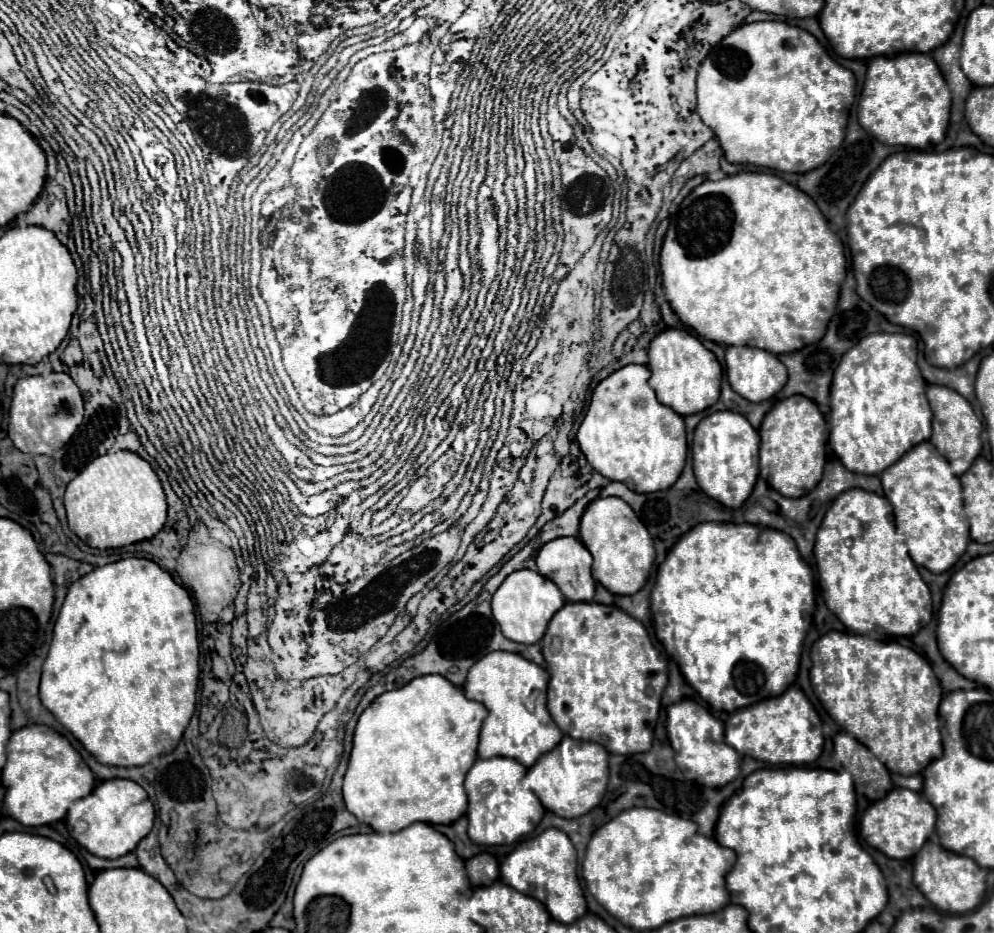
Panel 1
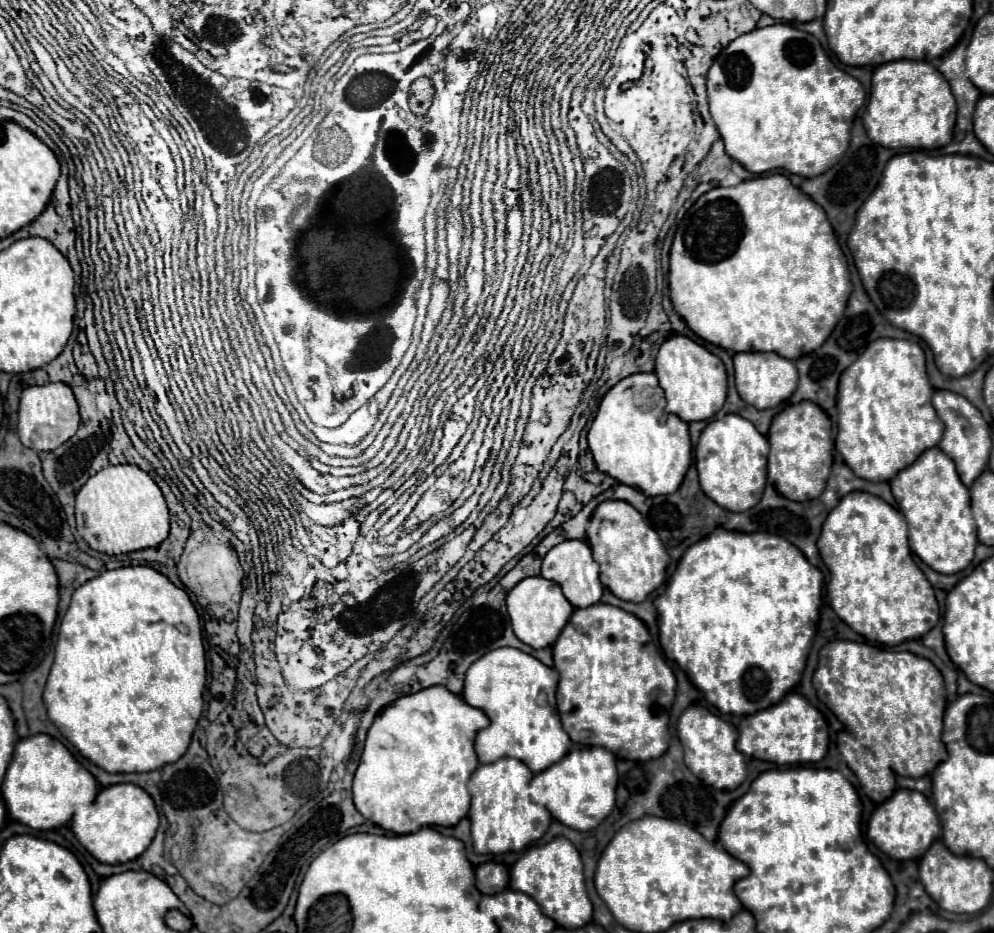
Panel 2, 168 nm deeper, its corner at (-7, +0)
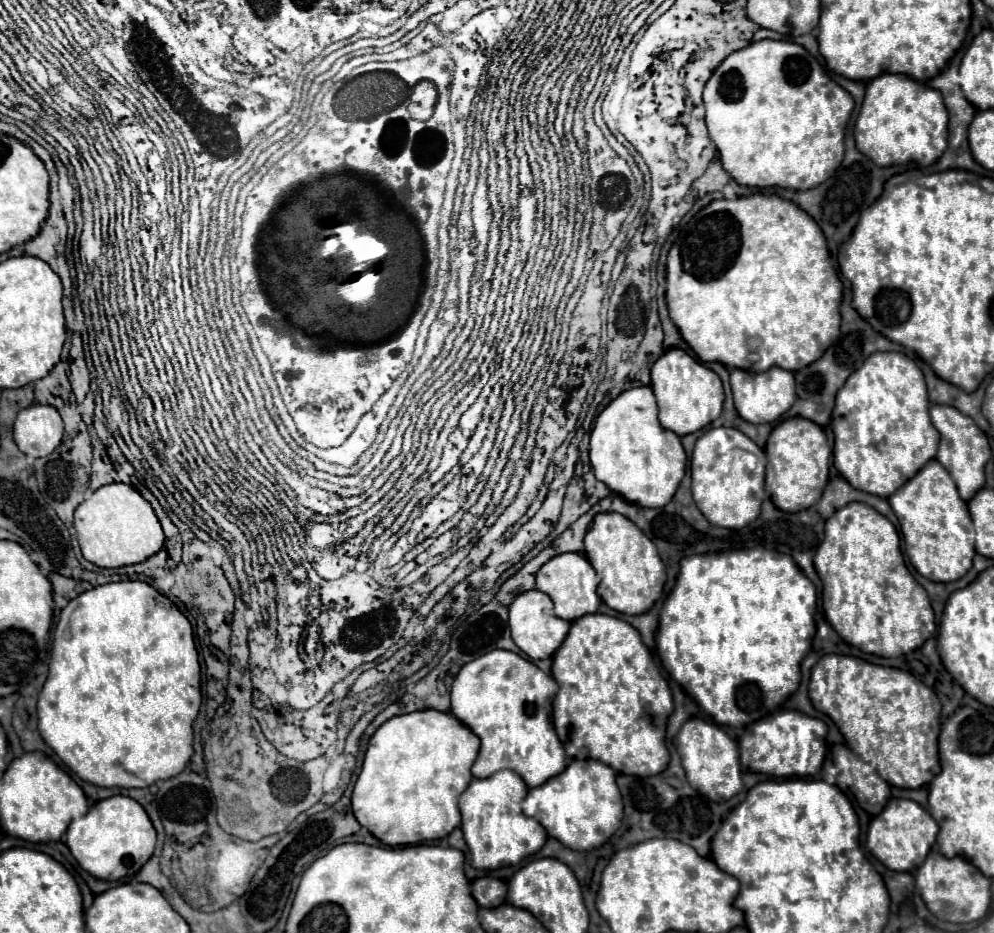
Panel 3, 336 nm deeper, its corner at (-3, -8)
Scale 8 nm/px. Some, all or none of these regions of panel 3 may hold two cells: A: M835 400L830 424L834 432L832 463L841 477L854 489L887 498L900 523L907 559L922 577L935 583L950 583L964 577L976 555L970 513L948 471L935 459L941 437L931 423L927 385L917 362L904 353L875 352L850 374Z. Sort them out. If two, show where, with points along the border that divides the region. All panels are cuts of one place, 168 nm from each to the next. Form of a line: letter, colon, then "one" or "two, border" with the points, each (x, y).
A: two, border (934, 458), (926, 462), (887, 498)

